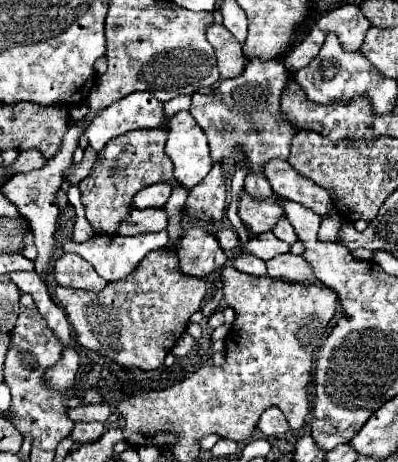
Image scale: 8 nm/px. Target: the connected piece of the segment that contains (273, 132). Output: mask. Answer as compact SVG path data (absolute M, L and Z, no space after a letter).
M254 57L248 61L240 77L220 81L222 91L216 91L214 95L194 93L190 113L206 133L214 161L234 161L236 143L242 145L242 151L248 159L248 171L254 173L260 173L262 163L270 159L288 159L290 141L292 135L296 135L296 129L280 117L280 93L286 85L286 79L288 71L280 61L264 61Z

